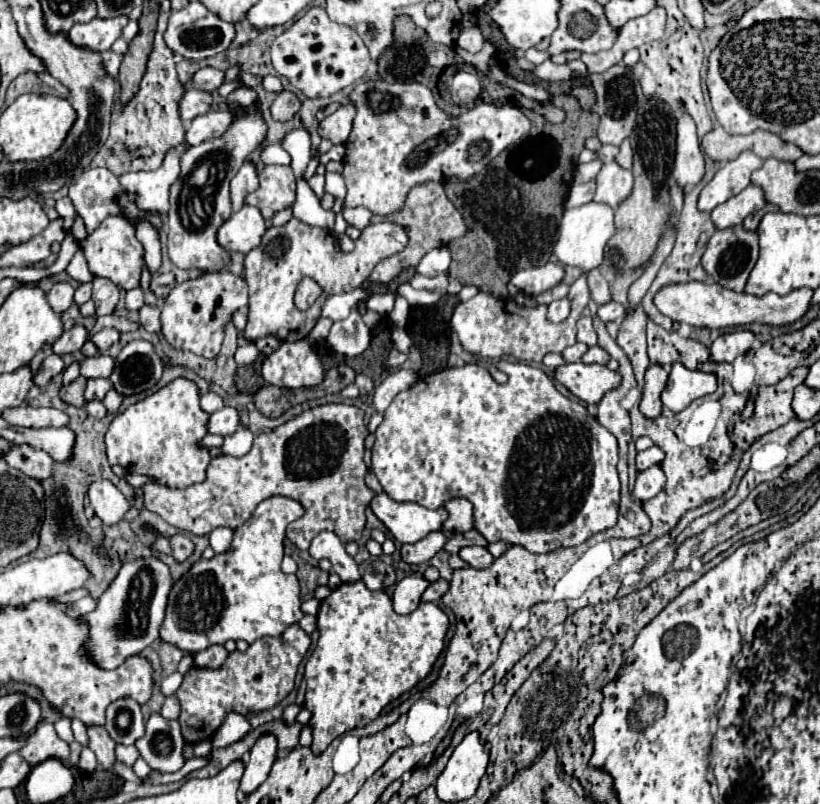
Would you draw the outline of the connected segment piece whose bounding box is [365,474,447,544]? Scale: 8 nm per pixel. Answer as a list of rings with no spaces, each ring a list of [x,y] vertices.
[[[366,474],[365,483],[375,492],[371,500],[371,510],[401,544],[419,542],[421,538],[425,538],[425,534],[441,530],[443,520],[447,518],[445,508],[429,510],[415,502],[395,502],[381,490],[375,474]]]

